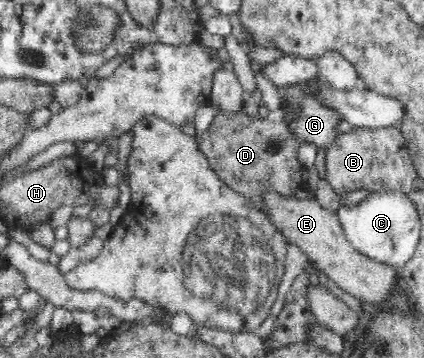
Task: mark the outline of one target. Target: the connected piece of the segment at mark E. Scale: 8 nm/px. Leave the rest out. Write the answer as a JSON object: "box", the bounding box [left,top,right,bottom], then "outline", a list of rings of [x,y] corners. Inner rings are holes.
{"box":[257,189,400,305],"outline":[[[261,189],[257,197],[261,200],[261,207],[265,208],[265,215],[282,239],[295,244],[308,258],[311,257],[340,289],[367,304],[378,305],[386,301],[389,289],[393,289],[397,279],[400,279],[400,270],[358,252],[347,239],[337,214],[325,210],[317,200],[308,197],[299,201],[294,195],[281,195],[272,189]]]}

